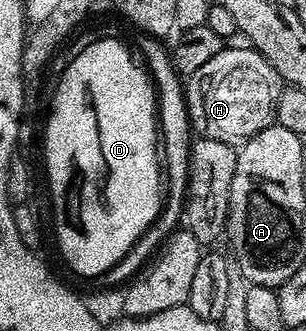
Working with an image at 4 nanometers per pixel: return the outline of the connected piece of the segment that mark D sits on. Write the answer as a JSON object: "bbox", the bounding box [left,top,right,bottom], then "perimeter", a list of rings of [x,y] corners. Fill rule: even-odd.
{"bbox":[43,40,162,278],"perimeter":[[[96,40],[88,44],[68,64],[68,69],[60,76],[56,84],[56,93],[52,96],[52,113],[48,116],[48,125],[43,125],[44,164],[48,167],[48,188],[52,191],[52,212],[56,215],[56,244],[64,255],[64,260],[80,276],[99,278],[114,262],[121,260],[134,242],[156,221],[156,215],[162,207],[162,156],[158,151],[158,93],[149,73],[138,63],[137,57],[120,40]]]}

